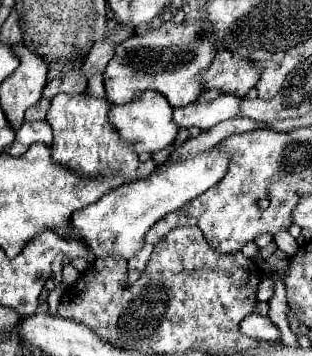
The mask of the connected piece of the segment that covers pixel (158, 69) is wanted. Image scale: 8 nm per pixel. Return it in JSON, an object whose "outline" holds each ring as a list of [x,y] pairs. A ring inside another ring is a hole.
{"outline":[[[187,19],[181,25],[167,21],[159,29],[137,33],[125,43],[117,45],[115,55],[107,63],[103,73],[109,103],[113,105],[131,103],[143,91],[149,89],[165,95],[171,107],[185,107],[195,103],[205,93],[205,87],[201,87],[203,73],[205,69],[209,69],[217,53],[215,45],[205,37],[205,29],[209,29],[209,25],[199,19]]]}

